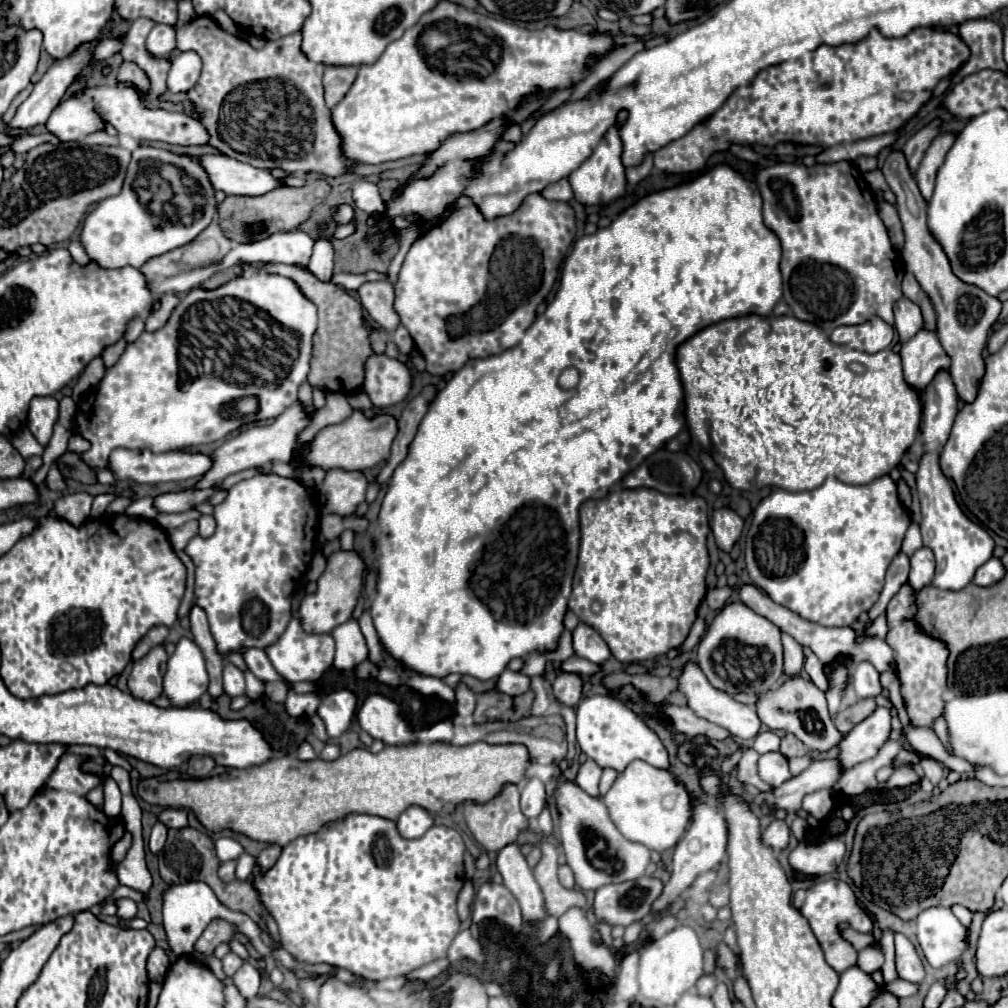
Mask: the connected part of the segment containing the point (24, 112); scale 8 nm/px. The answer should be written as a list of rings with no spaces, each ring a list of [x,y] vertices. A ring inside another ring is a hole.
[[[96,40],[90,44],[82,44],[82,48],[78,48],[78,52],[66,56],[66,60],[58,60],[54,66],[48,68],[48,72],[42,76],[40,82],[34,84],[34,90],[30,92],[30,96],[18,106],[14,118],[8,122],[8,128],[16,128],[16,130],[28,130],[34,128],[38,124],[44,124],[48,120],[48,116],[52,114],[52,110],[60,104],[60,100],[66,96],[66,88],[72,86],[72,80],[76,78],[76,74],[88,66],[90,60],[90,50],[96,46]]]

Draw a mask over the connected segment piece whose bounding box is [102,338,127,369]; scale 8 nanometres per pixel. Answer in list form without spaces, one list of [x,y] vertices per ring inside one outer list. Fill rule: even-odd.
[[[124,338],[119,341],[120,342],[106,348],[106,350],[102,353],[102,358],[105,364],[104,366],[106,369],[112,367],[118,361],[127,346]]]

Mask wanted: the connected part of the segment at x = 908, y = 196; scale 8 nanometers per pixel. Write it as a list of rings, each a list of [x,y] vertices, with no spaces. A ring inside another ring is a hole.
[[[898,150],[890,152],[890,156],[886,158],[886,162],[882,166],[882,172],[886,176],[888,186],[892,188],[892,192],[898,198],[896,206],[898,206],[898,214],[900,214],[902,228],[906,234],[906,244],[902,250],[906,270],[910,270],[916,276],[922,290],[934,302],[934,308],[938,314],[938,336],[940,336],[942,346],[946,348],[946,352],[952,358],[952,364],[950,364],[952,380],[956,384],[960,400],[970,404],[970,402],[974,402],[980,382],[982,382],[982,376],[984,376],[982,350],[986,346],[988,332],[1000,314],[1002,304],[998,302],[998,298],[986,296],[986,292],[982,292],[980,288],[974,288],[970,284],[962,284],[962,280],[958,280],[950,272],[950,262],[946,260],[942,246],[930,236],[930,232],[926,228],[926,202],[922,200],[922,196],[918,192],[918,186],[908,170],[904,154]],[[892,164],[896,164],[896,170],[892,168]]]

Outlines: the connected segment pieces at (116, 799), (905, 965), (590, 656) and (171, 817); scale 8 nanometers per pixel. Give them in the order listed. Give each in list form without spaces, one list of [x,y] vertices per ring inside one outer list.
[[[110,776],[104,782],[104,814],[108,818],[118,818],[120,814],[120,790]]]
[[[898,932],[894,934],[894,944],[896,944],[894,962],[896,962],[898,978],[914,982],[914,984],[922,982],[924,968],[922,968],[922,962],[918,958],[918,954],[916,954],[914,944],[904,934],[898,934]]]
[[[580,622],[578,628],[572,632],[574,636],[574,650],[576,650],[576,656],[580,658],[586,658],[590,662],[596,662],[596,664],[602,664],[606,662],[612,652],[608,648],[608,644],[602,640],[602,636],[590,628],[588,624]]]
[[[164,810],[160,814],[160,820],[168,826],[168,828],[186,828],[188,826],[188,812],[186,810]]]

